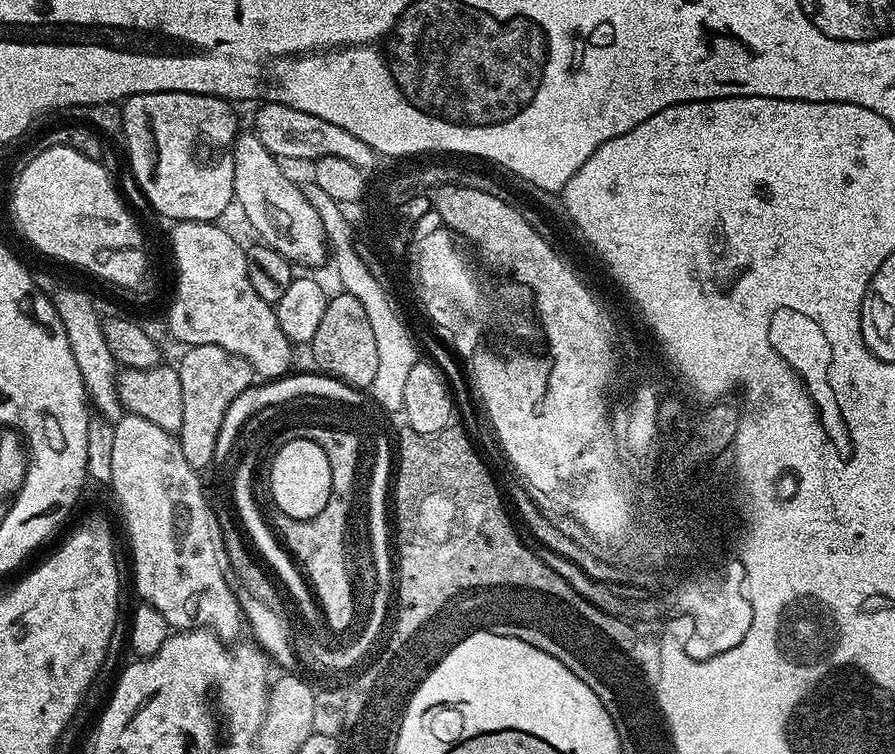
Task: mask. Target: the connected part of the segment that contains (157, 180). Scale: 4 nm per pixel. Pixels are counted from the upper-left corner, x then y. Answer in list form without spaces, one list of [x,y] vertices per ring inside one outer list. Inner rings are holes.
[[[143,92],[137,96],[129,96],[122,104],[122,122],[125,128],[125,140],[123,147],[128,148],[128,164],[132,167],[132,176],[136,179],[138,187],[144,191],[144,196],[148,199],[148,204],[156,212],[161,212],[169,222],[182,220],[219,221],[219,216],[233,207],[234,199],[234,158],[232,157],[232,147],[238,135],[236,128],[236,112],[231,103],[223,100],[221,96],[203,96],[193,92]]]

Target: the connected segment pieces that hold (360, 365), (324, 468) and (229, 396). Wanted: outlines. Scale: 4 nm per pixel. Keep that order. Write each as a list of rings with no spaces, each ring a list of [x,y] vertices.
[[[343,290],[329,295],[326,311],[322,314],[318,330],[314,334],[310,345],[312,360],[317,369],[325,376],[332,376],[351,388],[368,390],[374,382],[377,373],[378,351],[374,340],[373,327],[370,326],[368,315],[362,302],[354,298],[353,294]]]
[[[309,440],[286,442],[281,449],[274,452],[269,467],[270,500],[290,514],[290,518],[309,520],[314,518],[322,509],[329,507],[331,494],[330,462],[322,450]]]
[[[194,345],[189,347],[178,363],[182,382],[182,426],[178,433],[178,447],[192,468],[203,470],[215,461],[218,430],[230,402],[250,387],[250,369],[240,356],[222,350],[222,346]]]

